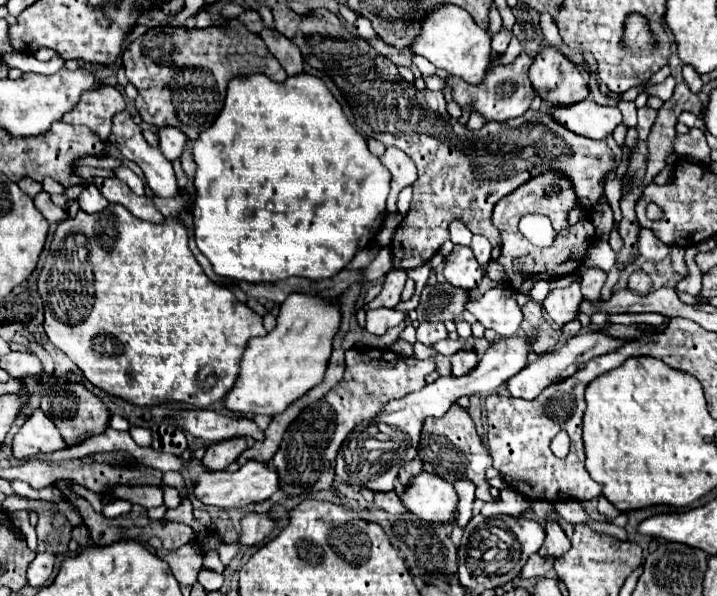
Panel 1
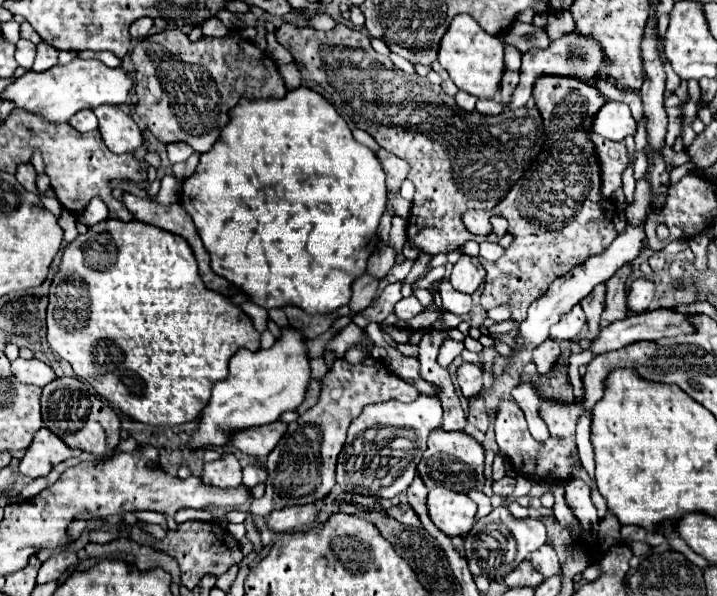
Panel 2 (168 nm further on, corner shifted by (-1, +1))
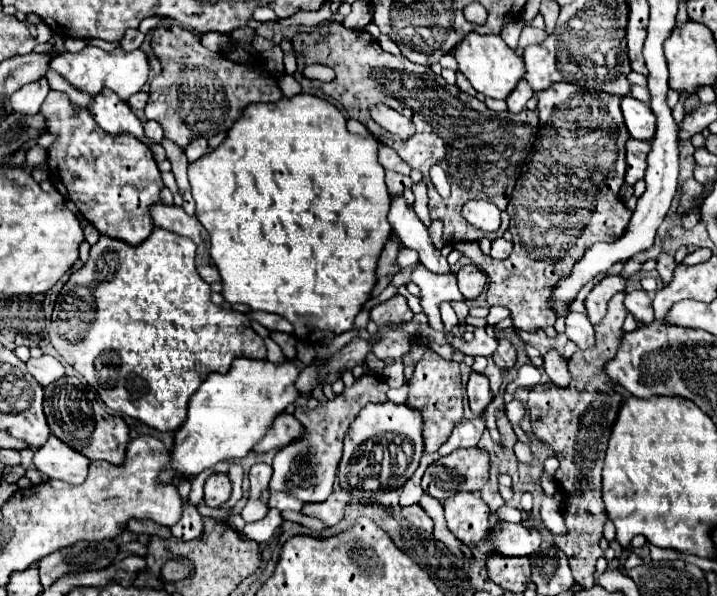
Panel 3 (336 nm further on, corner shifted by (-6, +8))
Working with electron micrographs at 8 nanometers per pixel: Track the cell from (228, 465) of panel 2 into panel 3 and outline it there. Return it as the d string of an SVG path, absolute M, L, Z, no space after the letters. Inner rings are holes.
M213 473L205 481L205 503L209 507L219 507L231 497L231 479L227 473Z

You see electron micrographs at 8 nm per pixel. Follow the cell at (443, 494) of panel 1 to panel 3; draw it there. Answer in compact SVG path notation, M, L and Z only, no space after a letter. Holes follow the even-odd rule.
M457 491L443 501L449 531L465 545L477 545L491 529L489 507L477 493Z

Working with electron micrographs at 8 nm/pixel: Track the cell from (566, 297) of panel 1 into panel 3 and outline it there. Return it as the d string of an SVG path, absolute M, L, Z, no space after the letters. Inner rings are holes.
M569 313L565 319L565 335L577 343L577 347L587 349L593 345L595 337L593 337L593 325L589 321L587 315L583 313Z

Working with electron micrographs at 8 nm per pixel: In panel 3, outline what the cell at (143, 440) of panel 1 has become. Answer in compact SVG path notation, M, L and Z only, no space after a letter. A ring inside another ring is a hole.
M49 435L47 443L33 455L35 469L51 479L63 479L67 483L83 483L87 477L89 459L65 445L59 437Z

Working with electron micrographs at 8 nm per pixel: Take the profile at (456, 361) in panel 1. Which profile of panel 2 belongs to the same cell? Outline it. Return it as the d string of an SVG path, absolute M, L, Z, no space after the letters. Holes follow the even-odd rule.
M462 364L458 368L458 384L460 384L460 390L464 394L464 398L472 400L480 394L482 390L482 370L476 366L476 364Z

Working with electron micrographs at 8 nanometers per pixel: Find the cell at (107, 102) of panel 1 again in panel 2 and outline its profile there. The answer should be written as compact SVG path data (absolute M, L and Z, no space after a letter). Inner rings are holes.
M82 110L82 112L74 114L74 118L70 118L68 124L80 132L90 132L90 130L98 128L98 120L92 110Z

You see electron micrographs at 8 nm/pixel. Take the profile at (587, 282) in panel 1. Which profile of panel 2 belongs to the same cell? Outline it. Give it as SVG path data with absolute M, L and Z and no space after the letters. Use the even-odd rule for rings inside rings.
M604 284L602 286L596 286L594 288L594 294L590 294L590 298L584 298L582 300L582 310L586 314L586 320L588 320L588 332L586 336L578 342L582 350L588 350L590 344L598 338L598 332L600 332L600 314L604 310L604 294L606 294L606 288Z

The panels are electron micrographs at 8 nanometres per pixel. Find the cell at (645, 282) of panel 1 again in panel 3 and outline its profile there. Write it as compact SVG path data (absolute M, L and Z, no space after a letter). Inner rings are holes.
M631 291L625 297L625 307L631 311L631 315L635 319L641 319L643 323L651 323L653 321L653 307L651 307L651 297L647 295L647 291Z

